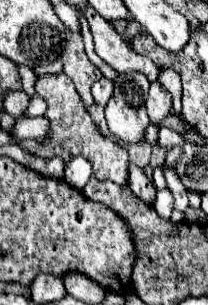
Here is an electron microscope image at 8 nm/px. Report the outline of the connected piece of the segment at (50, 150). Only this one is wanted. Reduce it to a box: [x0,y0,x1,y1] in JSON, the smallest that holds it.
[21,74,127,186]

